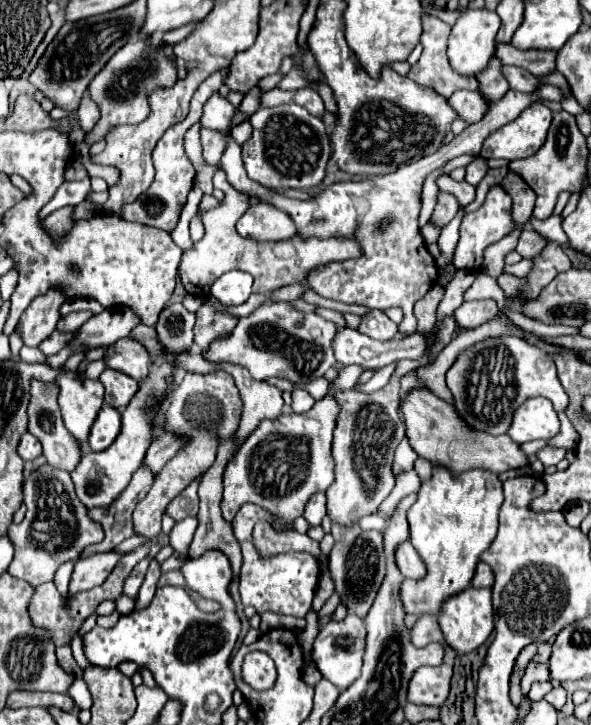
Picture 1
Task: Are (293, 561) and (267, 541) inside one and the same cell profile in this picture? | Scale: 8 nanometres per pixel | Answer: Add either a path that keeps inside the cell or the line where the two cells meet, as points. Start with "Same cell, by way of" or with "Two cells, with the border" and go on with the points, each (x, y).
Two cells, with the border (271, 523), (265, 520), (258, 520), (253, 529), (254, 546), (263, 557), (272, 557), (273, 555), (291, 551), (307, 552), (317, 557)

